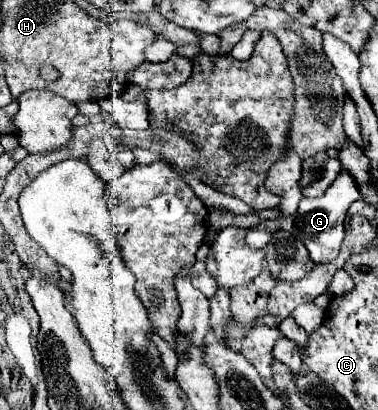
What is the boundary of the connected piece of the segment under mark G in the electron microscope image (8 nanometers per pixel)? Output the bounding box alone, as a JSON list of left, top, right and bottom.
[281,171,361,263]

